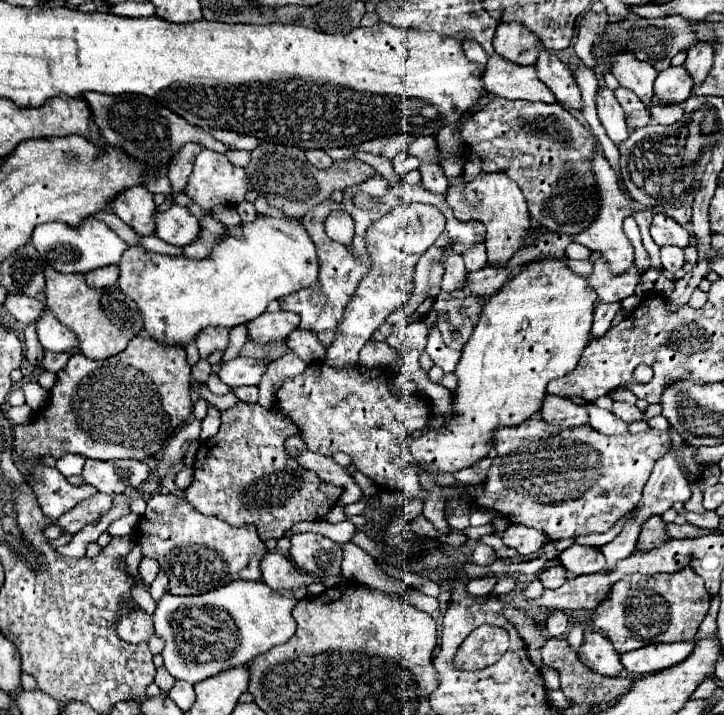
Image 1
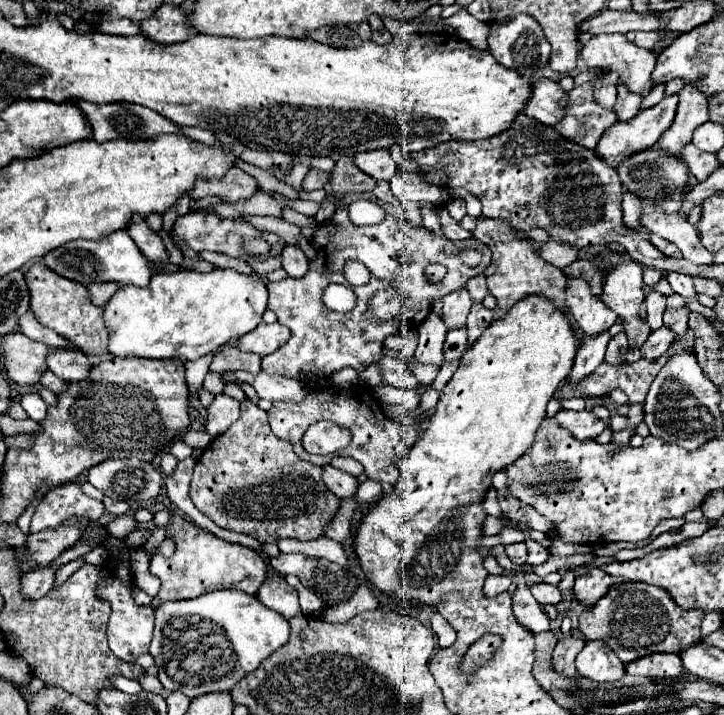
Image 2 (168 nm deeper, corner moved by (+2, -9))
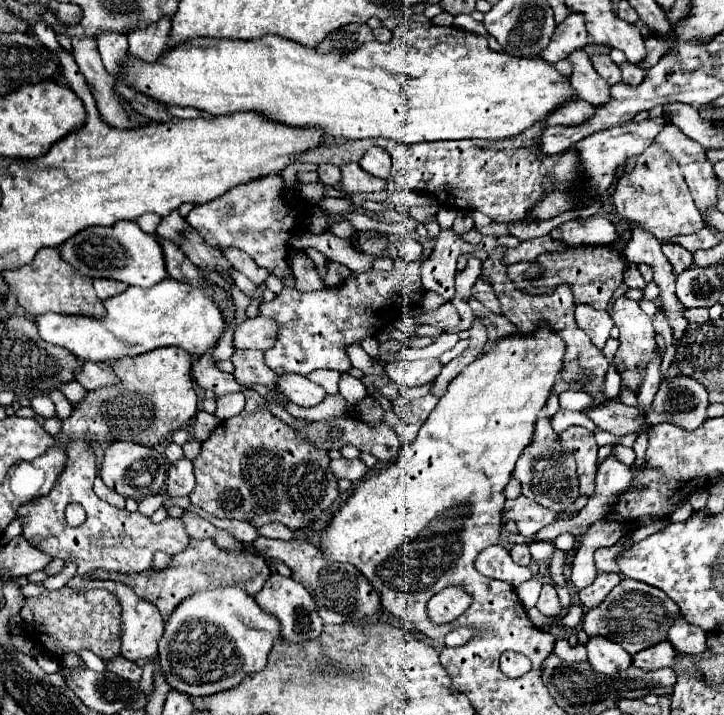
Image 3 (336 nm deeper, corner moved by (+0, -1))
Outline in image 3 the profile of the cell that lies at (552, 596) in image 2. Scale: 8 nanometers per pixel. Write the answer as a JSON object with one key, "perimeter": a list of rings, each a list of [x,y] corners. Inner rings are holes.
{"perimeter":[[[544,584],[536,608],[544,616],[548,616],[548,618],[558,618],[562,614],[562,606],[560,606],[560,600],[558,600],[558,594],[556,594],[554,584]]]}

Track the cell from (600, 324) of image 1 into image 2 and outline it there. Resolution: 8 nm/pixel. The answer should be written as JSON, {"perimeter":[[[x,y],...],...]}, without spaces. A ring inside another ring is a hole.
{"perimeter":[[[608,332],[598,334],[598,338],[586,338],[584,336],[584,342],[578,348],[576,362],[574,362],[574,368],[572,368],[570,376],[568,376],[568,380],[578,382],[584,376],[592,374],[594,368],[598,368],[600,362],[604,360],[604,352],[606,352],[608,342],[610,342],[610,334]]]}

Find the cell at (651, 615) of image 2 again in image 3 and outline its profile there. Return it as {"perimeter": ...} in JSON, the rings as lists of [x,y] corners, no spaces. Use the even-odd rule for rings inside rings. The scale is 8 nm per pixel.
{"perimeter":[[[626,578],[608,594],[608,598],[598,608],[592,608],[584,614],[582,630],[588,636],[610,638],[612,642],[620,644],[630,656],[634,656],[636,652],[666,640],[666,632],[678,616],[680,616],[680,610],[676,602],[672,602],[662,590],[656,590],[638,580]]]}

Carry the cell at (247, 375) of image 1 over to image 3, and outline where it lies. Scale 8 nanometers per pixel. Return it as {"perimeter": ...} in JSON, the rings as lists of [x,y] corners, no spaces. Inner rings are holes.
{"perimeter":[[[300,374],[280,376],[278,390],[284,392],[294,404],[302,408],[312,408],[326,398],[326,392],[322,386],[310,382],[306,376],[300,376]]]}

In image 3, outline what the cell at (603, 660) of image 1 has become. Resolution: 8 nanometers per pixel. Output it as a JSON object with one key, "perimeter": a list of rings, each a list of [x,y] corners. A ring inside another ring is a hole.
{"perimeter":[[[594,636],[586,644],[590,666],[606,676],[614,676],[616,672],[628,670],[632,664],[632,656],[624,652],[624,648],[604,636]]]}

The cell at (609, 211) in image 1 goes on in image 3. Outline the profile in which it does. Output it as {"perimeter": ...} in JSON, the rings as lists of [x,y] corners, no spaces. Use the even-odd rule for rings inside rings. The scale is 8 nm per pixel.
{"perimeter":[[[618,298],[614,302],[614,312],[612,312],[612,320],[620,330],[620,346],[616,350],[614,356],[614,368],[618,370],[620,378],[622,378],[622,390],[630,390],[634,394],[640,392],[640,386],[644,382],[644,368],[648,366],[648,362],[654,358],[656,352],[656,330],[652,326],[652,320],[640,310],[638,302],[630,300],[630,298]]]}

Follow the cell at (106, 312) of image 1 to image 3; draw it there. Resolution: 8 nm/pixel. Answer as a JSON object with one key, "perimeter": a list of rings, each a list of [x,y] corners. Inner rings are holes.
{"perimeter":[[[58,248],[38,250],[36,258],[28,266],[2,272],[2,278],[8,282],[8,286],[16,290],[16,300],[32,316],[58,312],[58,314],[84,314],[102,318],[106,314],[104,302],[96,296],[92,288],[92,280],[88,276],[82,276],[78,270],[72,270],[72,266],[68,266],[68,262],[60,258]]]}

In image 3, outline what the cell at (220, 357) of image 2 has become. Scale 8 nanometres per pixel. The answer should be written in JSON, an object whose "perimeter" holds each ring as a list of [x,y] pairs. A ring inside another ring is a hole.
{"perimeter":[[[236,350],[232,356],[232,362],[236,366],[234,378],[240,382],[240,386],[274,386],[278,382],[278,374],[272,372],[264,362],[264,352],[260,350]]]}

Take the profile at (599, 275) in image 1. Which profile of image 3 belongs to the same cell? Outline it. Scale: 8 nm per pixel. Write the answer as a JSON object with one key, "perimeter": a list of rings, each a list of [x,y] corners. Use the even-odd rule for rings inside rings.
{"perimeter":[[[576,306],[576,322],[588,334],[592,344],[602,350],[606,340],[610,338],[610,328],[614,326],[610,314],[606,310],[594,310],[592,306]]]}

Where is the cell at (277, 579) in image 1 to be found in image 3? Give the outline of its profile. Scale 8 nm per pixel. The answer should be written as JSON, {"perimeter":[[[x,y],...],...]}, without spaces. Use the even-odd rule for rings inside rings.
{"perimeter":[[[274,572],[266,580],[264,588],[254,596],[254,600],[258,602],[258,606],[264,612],[268,612],[268,614],[272,614],[272,616],[278,618],[282,640],[292,642],[292,644],[304,644],[304,642],[310,642],[312,638],[320,636],[320,630],[324,626],[322,618],[318,616],[316,602],[312,598],[312,594],[300,582],[296,582],[292,578],[284,578],[278,572]]]}

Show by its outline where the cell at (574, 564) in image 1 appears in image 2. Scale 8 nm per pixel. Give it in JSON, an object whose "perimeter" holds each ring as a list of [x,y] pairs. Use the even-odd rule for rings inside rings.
{"perimeter":[[[592,566],[586,574],[576,576],[576,584],[574,584],[574,596],[584,602],[586,606],[596,604],[608,590],[608,586],[614,584],[614,576],[606,574],[602,568]]]}

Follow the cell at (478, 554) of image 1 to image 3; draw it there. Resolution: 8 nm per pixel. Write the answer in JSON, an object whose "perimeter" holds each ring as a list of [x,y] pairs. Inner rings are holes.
{"perimeter":[[[488,546],[476,558],[476,570],[488,578],[510,582],[514,588],[532,578],[532,570],[512,562],[510,552],[504,546]]]}

